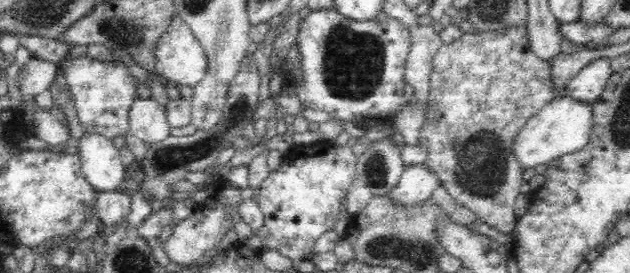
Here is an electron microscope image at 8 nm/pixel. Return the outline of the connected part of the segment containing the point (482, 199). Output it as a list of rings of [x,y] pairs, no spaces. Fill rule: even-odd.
[[[525,17],[523,21],[519,21],[518,25],[510,25],[505,27],[497,27],[497,29],[488,30],[478,30],[473,33],[461,33],[459,37],[455,37],[451,43],[443,43],[439,47],[439,51],[433,55],[431,61],[431,73],[429,73],[429,91],[427,91],[427,99],[425,103],[425,111],[423,117],[421,117],[421,123],[419,123],[419,129],[417,129],[417,143],[414,147],[419,147],[425,151],[425,159],[420,164],[421,168],[425,172],[429,173],[437,181],[437,186],[441,185],[445,188],[445,191],[449,193],[449,197],[463,209],[471,211],[471,215],[489,226],[493,231],[498,231],[500,235],[505,235],[505,233],[510,234],[515,226],[515,207],[517,201],[517,195],[520,194],[519,188],[525,180],[525,169],[524,164],[519,160],[517,156],[517,135],[519,131],[523,129],[523,126],[528,121],[532,115],[537,114],[537,111],[541,110],[551,99],[556,96],[553,92],[553,87],[551,84],[551,65],[548,59],[538,55],[530,45],[530,40],[528,39],[527,31],[528,17]]]

